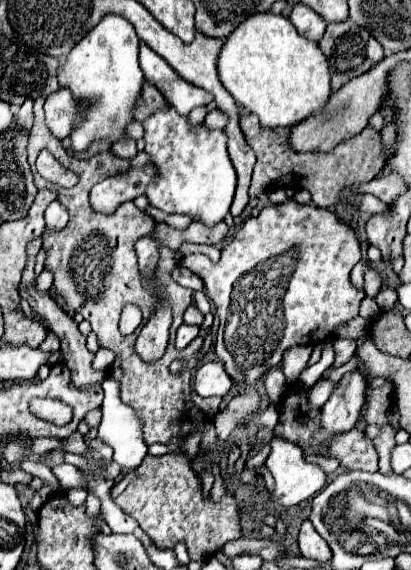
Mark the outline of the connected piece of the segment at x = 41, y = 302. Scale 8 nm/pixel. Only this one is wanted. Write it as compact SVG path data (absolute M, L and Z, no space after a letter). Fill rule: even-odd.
M35 282L29 284L27 288L23 288L23 290L21 290L21 296L29 302L29 306L31 306L39 316L43 316L43 318L49 322L51 332L55 332L55 334L59 336L59 340L61 340L61 356L63 357L63 362L65 362L65 364L69 366L69 370L71 370L73 382L75 382L79 388L87 388L87 386L93 386L93 384L101 384L103 378L105 378L105 374L99 372L99 370L93 370L91 364L93 364L93 356L95 356L95 354L87 350L87 346L85 346L87 338L79 332L78 324L73 320L73 316L69 316L69 314L51 298L49 292L39 292L39 290L35 288Z

